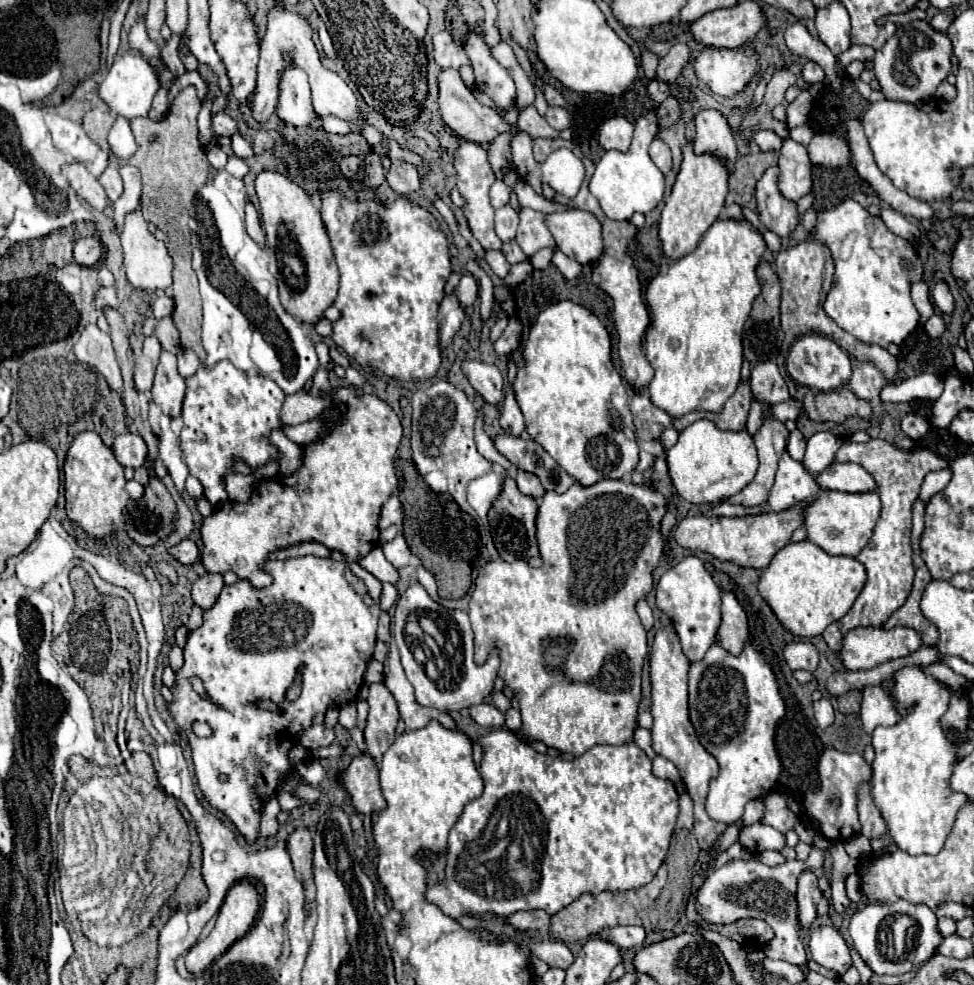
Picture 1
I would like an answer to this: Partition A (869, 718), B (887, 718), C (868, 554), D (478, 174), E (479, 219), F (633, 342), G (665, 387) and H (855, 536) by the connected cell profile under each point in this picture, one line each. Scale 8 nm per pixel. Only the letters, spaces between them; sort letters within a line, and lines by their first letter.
A B
C
D E
F
G
H

